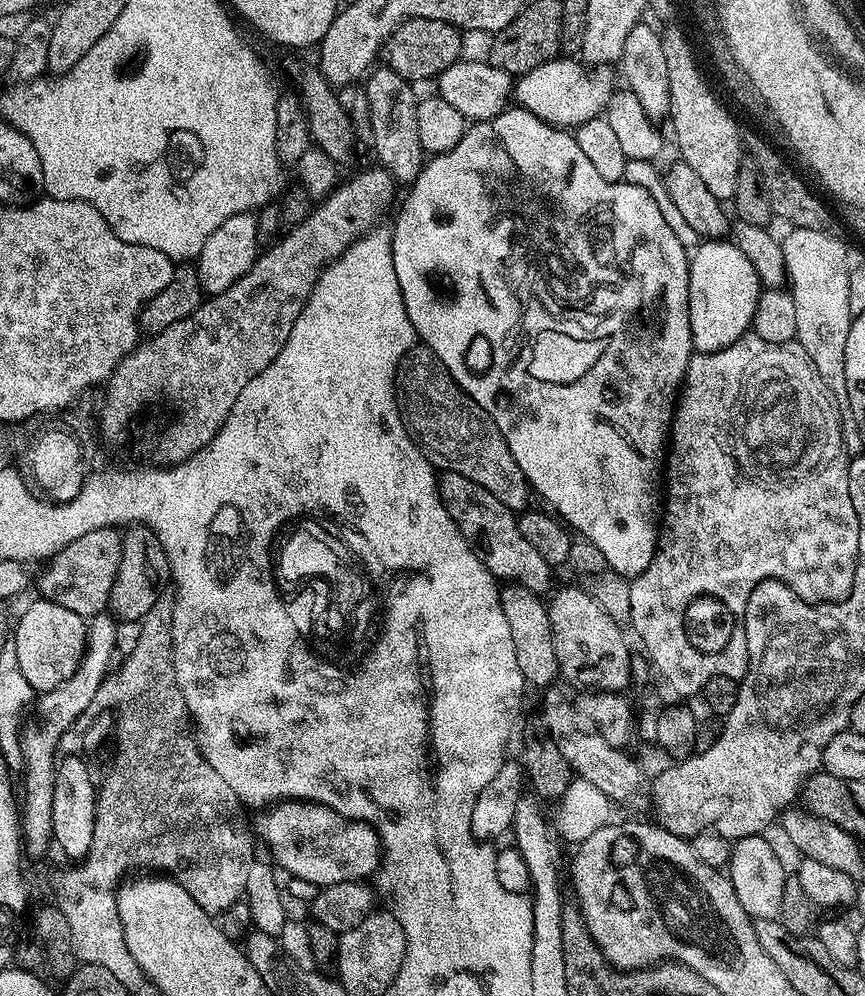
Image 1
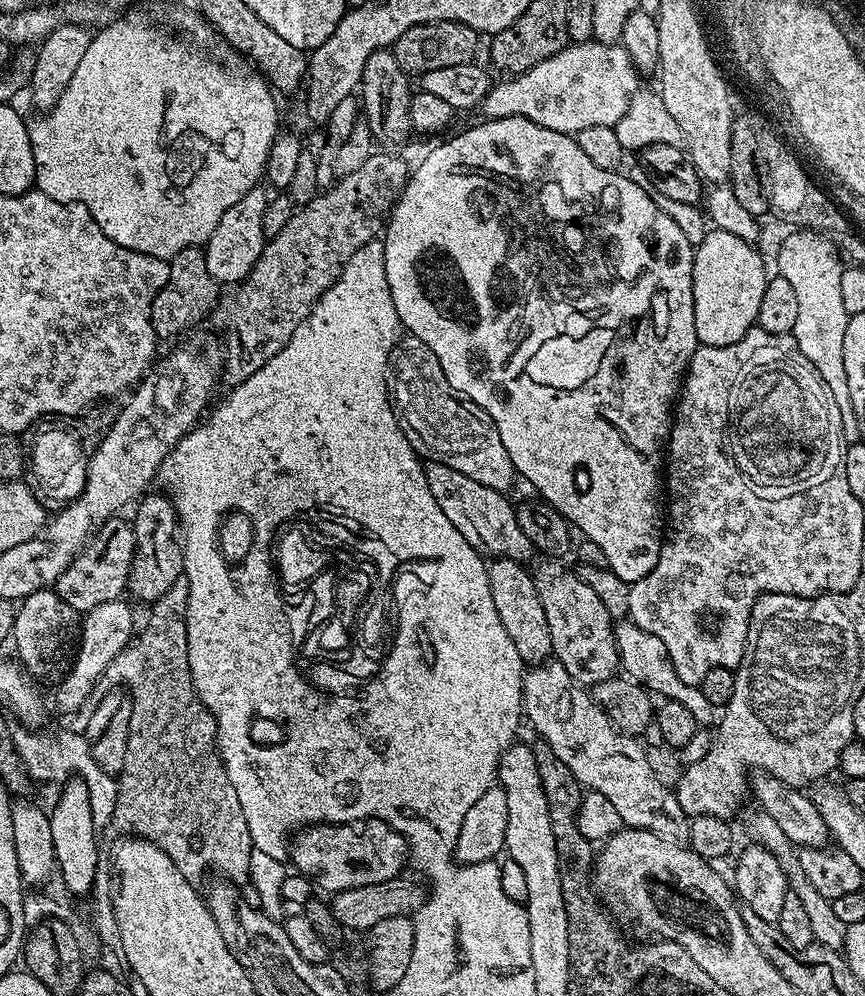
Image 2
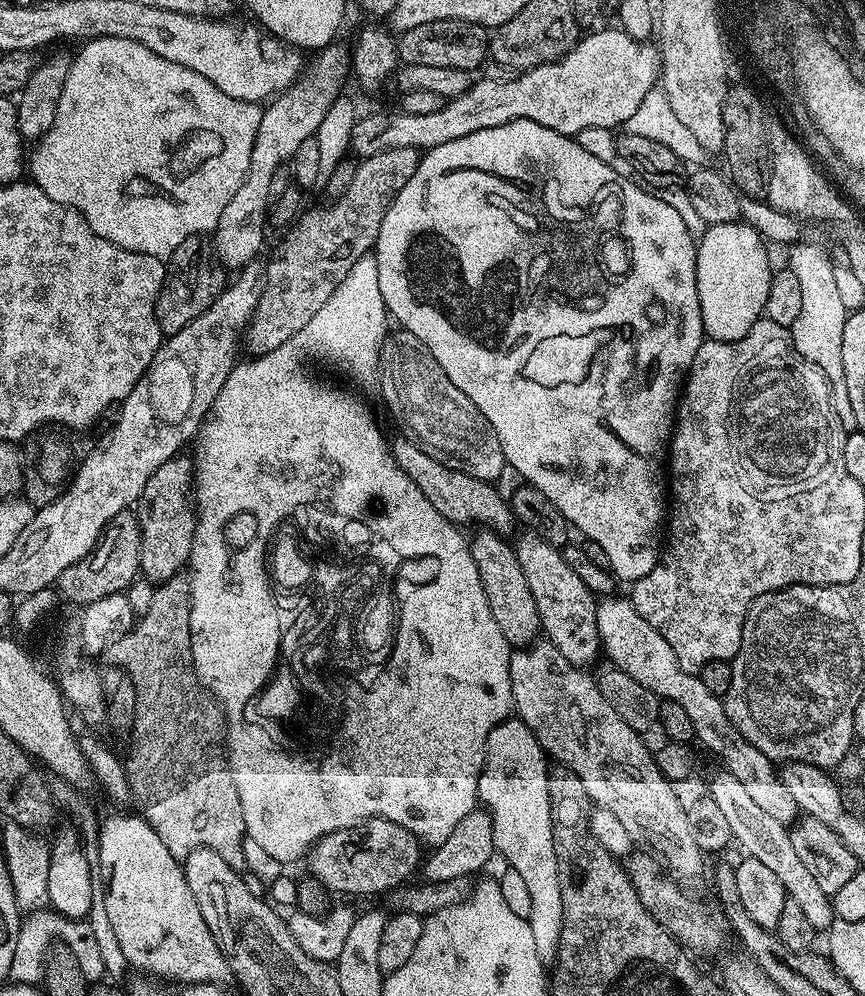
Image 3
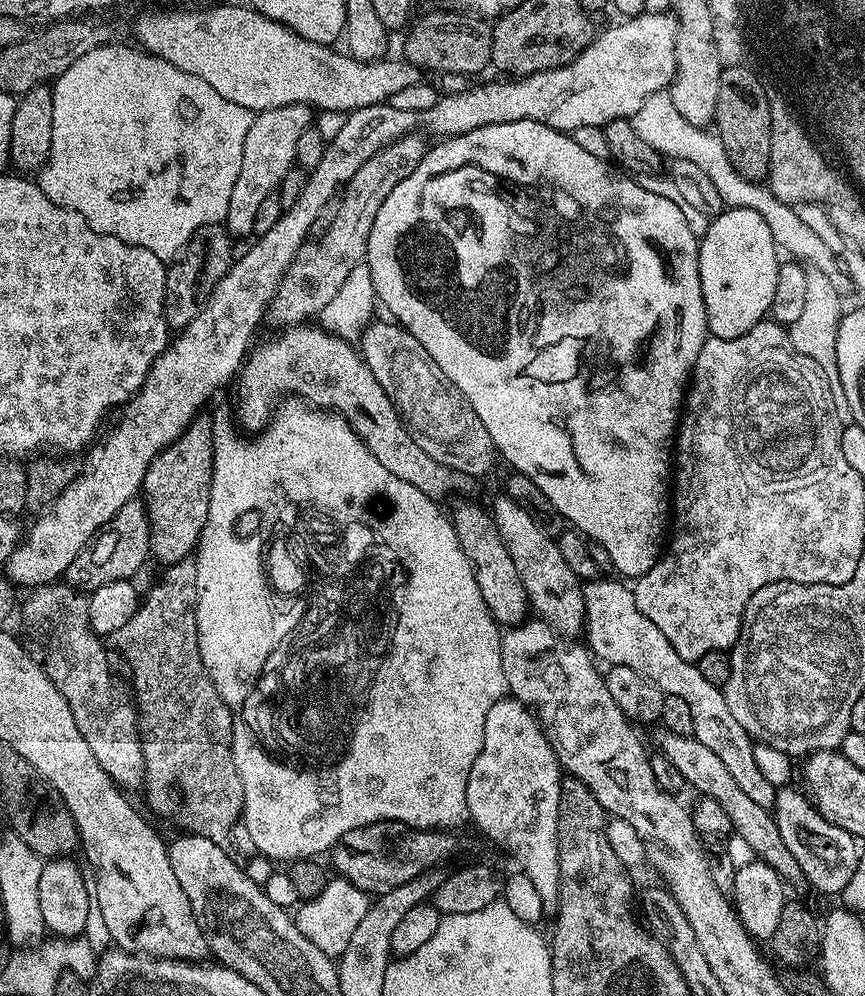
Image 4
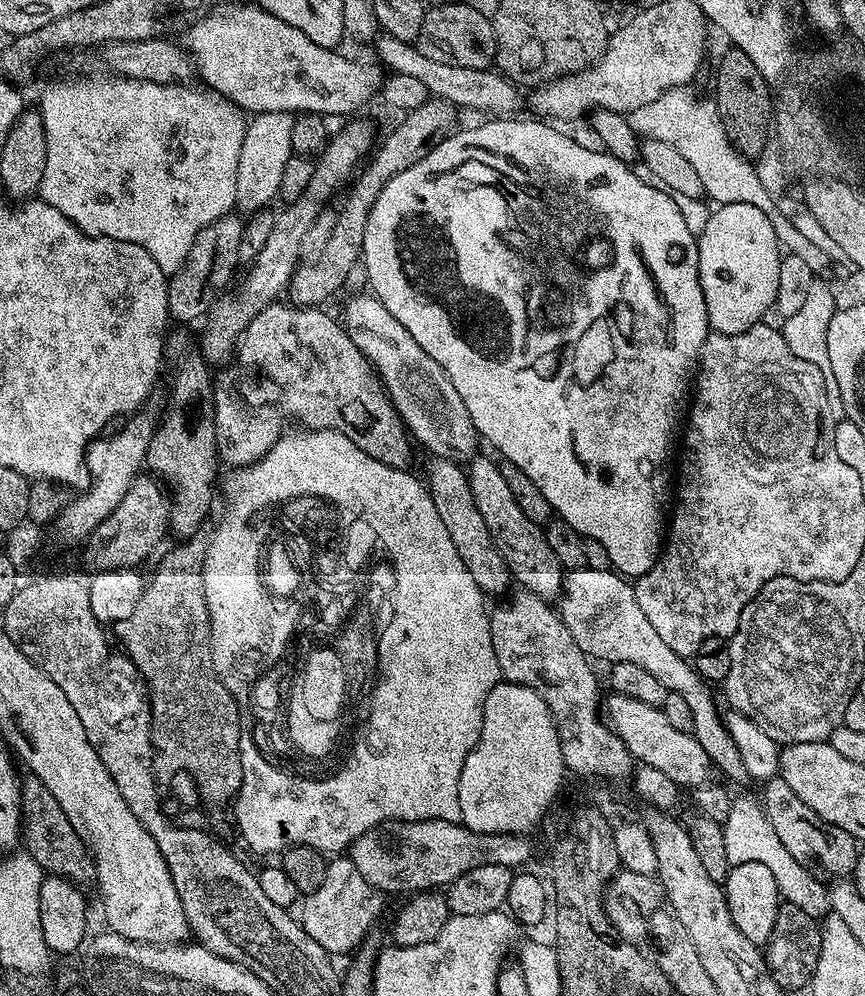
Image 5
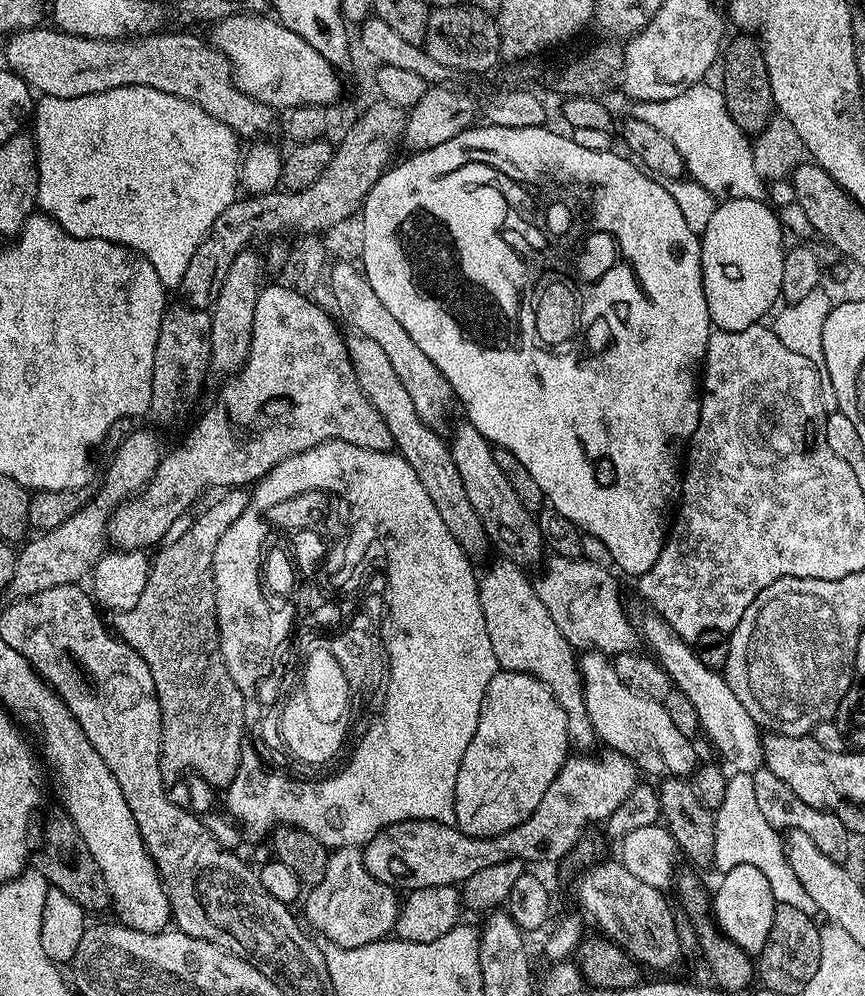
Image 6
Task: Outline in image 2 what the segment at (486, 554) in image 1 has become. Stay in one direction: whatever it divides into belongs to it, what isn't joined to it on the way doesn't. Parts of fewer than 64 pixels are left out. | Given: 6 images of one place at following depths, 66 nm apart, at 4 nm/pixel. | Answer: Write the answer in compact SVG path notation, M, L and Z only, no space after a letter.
M425 463L424 473L426 474L426 486L430 486L430 494L434 494L434 502L438 502L442 514L450 518L454 530L458 530L458 534L462 534L462 538L466 538L466 542L470 542L470 546L474 546L474 550L481 556L485 558L508 556L511 560L521 562L528 562L528 559L534 556L530 538L526 538L526 534L522 534L522 526L518 526L513 501L508 501L509 497L505 493L490 490L490 486L482 486L482 482L474 482L474 478L466 478L466 474L447 468L444 464Z

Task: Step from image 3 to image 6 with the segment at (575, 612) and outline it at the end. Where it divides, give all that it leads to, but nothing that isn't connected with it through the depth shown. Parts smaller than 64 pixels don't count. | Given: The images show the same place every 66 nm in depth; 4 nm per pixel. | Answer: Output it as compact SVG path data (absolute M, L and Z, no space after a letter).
M461 422L450 435L450 447L462 486L466 486L470 506L474 506L474 514L482 518L489 545L497 548L501 557L521 566L529 566L540 555L543 557L546 549L537 517L528 512L522 502L518 502L518 494L514 494L510 482L506 482L506 474L502 474L498 462L494 462L493 445L489 444L488 439L474 425Z

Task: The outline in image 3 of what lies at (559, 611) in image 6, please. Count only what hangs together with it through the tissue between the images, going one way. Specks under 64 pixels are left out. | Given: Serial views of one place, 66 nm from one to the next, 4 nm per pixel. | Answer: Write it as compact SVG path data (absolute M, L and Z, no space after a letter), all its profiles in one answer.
M613 594L601 599L596 606L596 617L598 618L598 634L600 635L600 646L605 657L609 656L611 667L617 668L619 672L630 674L634 682L642 682L646 690L650 690L661 701L673 700L690 714L690 722L694 725L694 737L704 748L709 748L714 755L720 756L723 767L734 778L738 778L748 797L761 808L764 813L771 814L776 821L785 826L791 825L797 819L798 809L790 790L782 786L780 777L773 765L730 722L730 718L724 709L724 701L721 697L710 694L705 684L695 672L682 670L682 666L676 661L674 650L670 650L670 642L638 614L636 607L632 605L631 599Z

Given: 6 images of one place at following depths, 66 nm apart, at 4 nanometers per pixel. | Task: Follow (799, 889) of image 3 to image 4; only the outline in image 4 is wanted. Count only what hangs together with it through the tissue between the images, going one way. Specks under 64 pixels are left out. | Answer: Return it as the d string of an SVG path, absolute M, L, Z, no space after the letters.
M661 735L659 751L668 759L668 766L673 767L684 779L685 785L690 789L697 788L700 796L709 796L722 806L729 815L729 822L735 835L744 838L755 855L764 863L772 867L785 881L799 881L801 879L798 862L794 862L794 854L786 850L786 842L782 842L782 834L778 834L773 813L769 809L758 806L748 797L738 782L734 782L732 775L726 771L726 766L719 760L707 746L702 746L695 736Z

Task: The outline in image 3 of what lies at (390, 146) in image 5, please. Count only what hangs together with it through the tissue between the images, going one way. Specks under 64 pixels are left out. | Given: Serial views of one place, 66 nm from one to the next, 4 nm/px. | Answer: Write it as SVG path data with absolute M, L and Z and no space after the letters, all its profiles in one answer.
M391 148L385 152L376 152L372 156L365 156L359 161L356 173L351 173L351 182L346 194L342 198L331 201L326 207L309 207L301 213L290 230L283 233L284 241L276 252L276 257L266 264L266 283L262 294L258 298L258 306L250 318L246 329L246 348L253 357L270 354L270 350L278 350L291 336L298 334L318 310L322 310L326 298L338 290L342 278L350 274L350 266L358 262L358 258L369 255L376 247L378 230L382 226L382 218L386 218L386 210L394 202L394 198L414 178L414 170L418 170L421 153L414 148Z

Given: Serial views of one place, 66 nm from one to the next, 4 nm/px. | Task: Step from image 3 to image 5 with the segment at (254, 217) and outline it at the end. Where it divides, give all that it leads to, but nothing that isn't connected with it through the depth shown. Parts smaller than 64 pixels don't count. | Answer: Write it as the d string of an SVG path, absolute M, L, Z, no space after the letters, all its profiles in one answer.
M291 112L258 113L247 121L242 138L242 151L238 153L238 178L236 179L236 208L251 214L267 208L280 195L282 173L286 162L294 153L290 146L290 134L294 130L296 116Z

